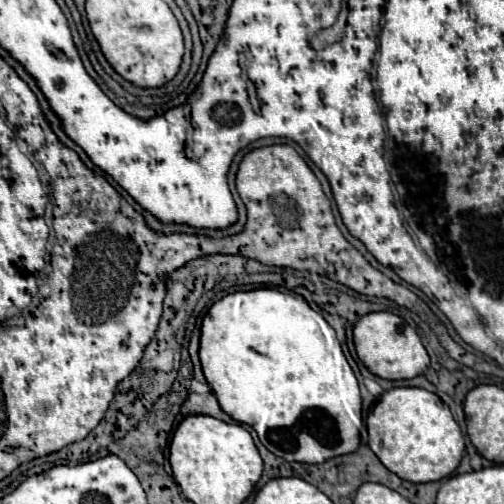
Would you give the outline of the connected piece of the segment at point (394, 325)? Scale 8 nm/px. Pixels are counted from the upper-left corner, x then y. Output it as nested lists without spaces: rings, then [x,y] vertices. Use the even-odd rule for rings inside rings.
[[[379,311],[379,313],[369,313],[361,317],[353,329],[353,341],[363,365],[381,379],[391,379],[391,381],[413,379],[417,375],[423,375],[429,367],[429,355],[417,331],[393,313]]]

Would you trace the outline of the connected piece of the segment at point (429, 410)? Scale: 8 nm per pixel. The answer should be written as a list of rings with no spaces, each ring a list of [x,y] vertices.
[[[395,387],[377,397],[375,407],[367,415],[369,447],[379,457],[379,461],[395,475],[409,483],[429,483],[449,477],[461,463],[465,441],[459,425],[453,421],[449,407],[431,391],[419,387]]]

